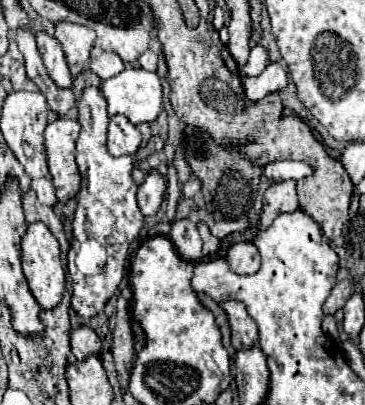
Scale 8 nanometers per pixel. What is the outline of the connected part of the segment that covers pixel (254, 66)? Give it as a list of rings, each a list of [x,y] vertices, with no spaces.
[[[254,45],[250,49],[250,59],[248,63],[240,69],[242,75],[250,75],[250,77],[256,77],[264,71],[264,67],[268,65],[268,49],[264,45]]]

